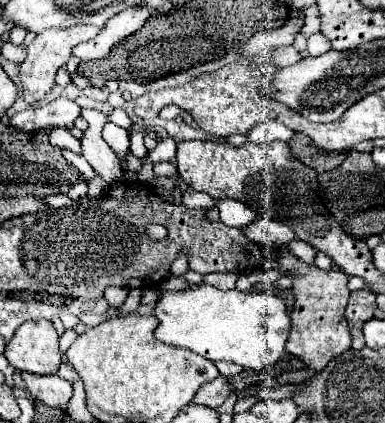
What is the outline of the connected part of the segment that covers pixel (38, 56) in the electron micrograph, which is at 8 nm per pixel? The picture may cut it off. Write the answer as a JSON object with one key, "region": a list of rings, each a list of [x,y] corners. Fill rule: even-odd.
{"region":[[[73,26],[69,30],[47,30],[43,34],[37,34],[29,46],[27,46],[27,58],[21,62],[21,70],[19,70],[19,80],[21,80],[21,90],[23,90],[23,98],[29,104],[35,104],[39,100],[45,98],[45,94],[53,88],[53,80],[57,70],[69,60],[71,50],[87,40],[93,40],[97,34],[101,32],[101,28],[95,26]]]}

